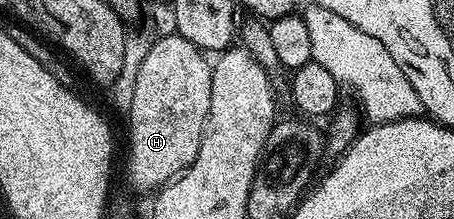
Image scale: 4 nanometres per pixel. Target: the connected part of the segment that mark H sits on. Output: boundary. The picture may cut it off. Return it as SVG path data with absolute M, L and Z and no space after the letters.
M165 33L157 38L161 39L154 38L149 44L147 57L143 57L143 61L139 65L139 73L135 77L135 89L129 93L127 100L127 106L129 106L129 179L139 190L150 191L150 193L156 192L167 183L172 183L181 172L187 170L195 161L201 148L201 134L205 128L207 113L211 109L211 77L213 76L210 60L205 60L208 59L206 52L196 47L194 43L176 33Z

